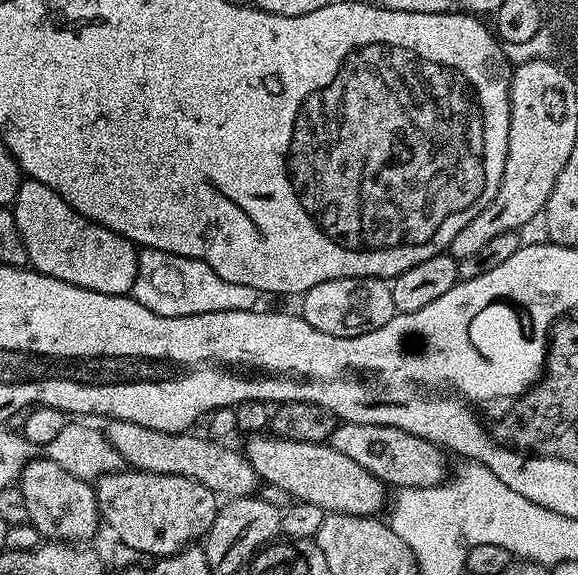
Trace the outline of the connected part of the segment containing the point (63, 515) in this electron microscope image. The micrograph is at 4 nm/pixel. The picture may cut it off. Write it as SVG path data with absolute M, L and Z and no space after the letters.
M36 458L25 466L22 476L17 481L21 494L25 494L25 506L29 509L29 523L34 526L40 537L51 542L87 542L98 528L101 528L99 503L95 497L94 487L88 481L69 474L69 470L61 470L57 462L46 458Z

